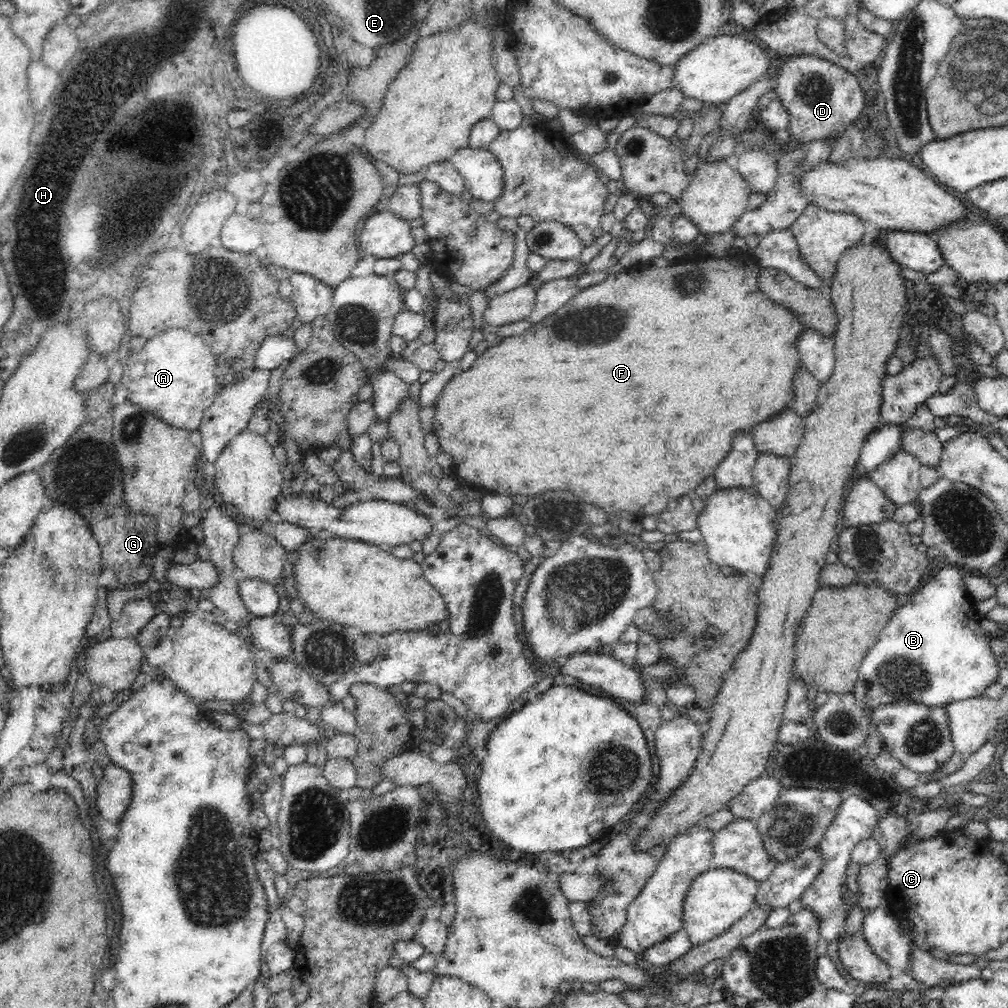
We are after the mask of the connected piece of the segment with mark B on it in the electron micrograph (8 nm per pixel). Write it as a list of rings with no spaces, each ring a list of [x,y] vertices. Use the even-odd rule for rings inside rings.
[[[942,562],[936,572],[931,572],[927,576],[918,590],[915,590],[910,596],[901,601],[891,617],[890,622],[888,622],[883,629],[880,639],[876,641],[873,647],[865,654],[860,668],[858,669],[857,681],[855,682],[852,694],[855,696],[859,708],[863,708],[865,711],[871,711],[881,704],[890,704],[890,702],[896,702],[898,700],[909,700],[910,702],[925,704],[926,706],[945,706],[951,702],[968,700],[969,698],[980,696],[987,686],[998,681],[999,669],[997,656],[994,655],[994,651],[990,649],[991,640],[984,634],[980,625],[984,617],[976,611],[976,602],[970,599],[970,593],[968,593],[968,589],[966,589],[964,572],[958,567]]]

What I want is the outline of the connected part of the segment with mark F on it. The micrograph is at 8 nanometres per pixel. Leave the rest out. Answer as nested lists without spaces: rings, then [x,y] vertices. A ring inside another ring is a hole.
[[[745,245],[738,250],[730,257],[712,257],[708,260],[698,257],[676,265],[672,265],[663,256],[656,256],[647,265],[637,265],[609,274],[599,283],[578,291],[554,314],[533,324],[527,331],[504,337],[497,346],[492,345],[478,355],[468,370],[456,374],[444,385],[443,392],[434,402],[436,410],[431,433],[439,438],[441,452],[450,454],[454,464],[458,464],[456,476],[460,480],[482,486],[490,490],[490,493],[504,496],[514,496],[514,492],[522,492],[522,496],[534,496],[550,488],[570,488],[574,496],[586,496],[588,504],[598,504],[608,514],[634,512],[642,518],[656,517],[676,499],[692,494],[704,478],[714,475],[719,464],[726,458],[732,448],[736,430],[752,429],[754,425],[770,420],[783,408],[790,406],[794,394],[793,378],[797,368],[802,365],[797,351],[797,338],[806,326],[789,308],[776,304],[760,292],[757,274],[761,267],[758,258],[754,256],[754,249]],[[526,380],[532,380],[530,386],[534,388],[518,388],[526,386]]]

